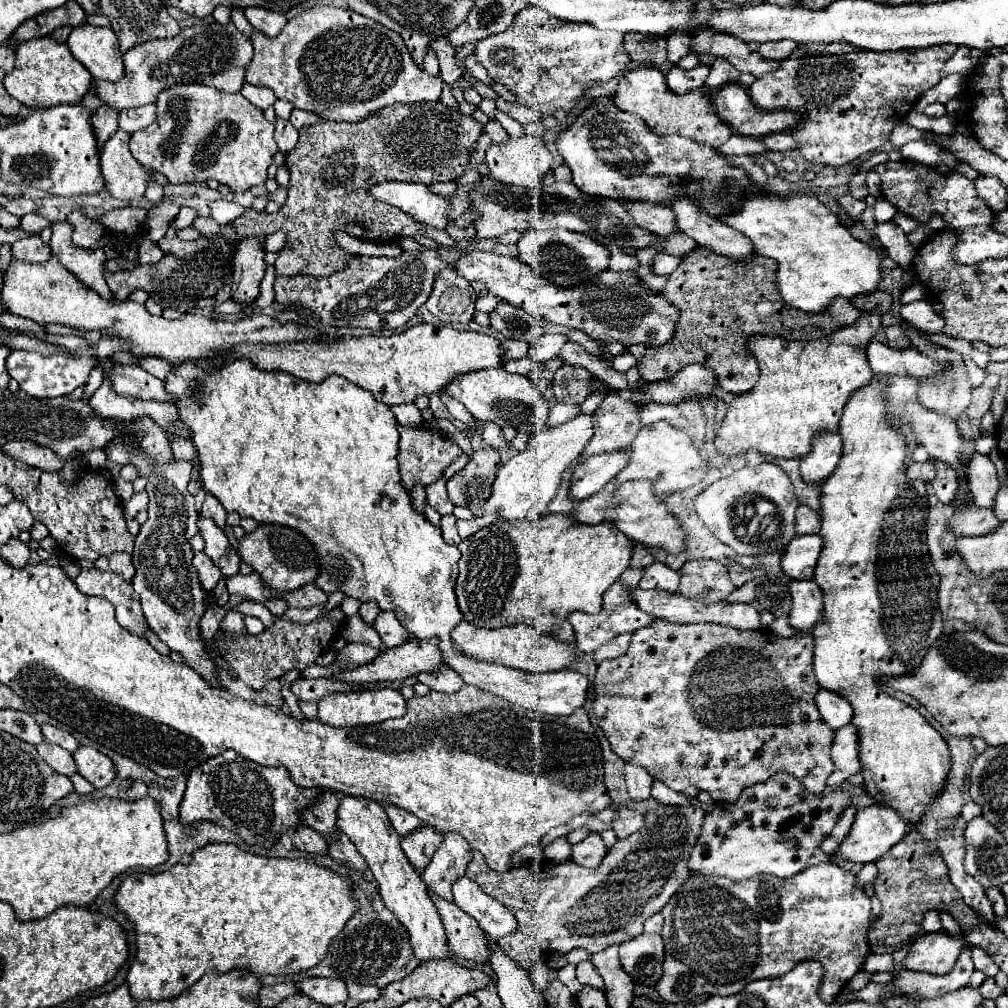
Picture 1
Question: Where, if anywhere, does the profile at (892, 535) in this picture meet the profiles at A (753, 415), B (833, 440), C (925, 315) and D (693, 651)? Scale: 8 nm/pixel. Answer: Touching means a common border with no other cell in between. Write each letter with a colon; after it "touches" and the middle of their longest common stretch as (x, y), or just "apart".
A: touches (848, 400)
B: touches (839, 457)
C: apart
D: touches (812, 662)

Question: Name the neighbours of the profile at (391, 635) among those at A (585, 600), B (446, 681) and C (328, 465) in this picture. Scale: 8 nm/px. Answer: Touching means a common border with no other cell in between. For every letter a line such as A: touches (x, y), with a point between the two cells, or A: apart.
A: apart
B: apart
C: touches (398, 621)

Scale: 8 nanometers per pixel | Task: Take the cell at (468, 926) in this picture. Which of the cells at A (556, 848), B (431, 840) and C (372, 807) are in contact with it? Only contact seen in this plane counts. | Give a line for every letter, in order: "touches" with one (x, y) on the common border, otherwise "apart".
A: apart
B: apart
C: touches (439, 916)

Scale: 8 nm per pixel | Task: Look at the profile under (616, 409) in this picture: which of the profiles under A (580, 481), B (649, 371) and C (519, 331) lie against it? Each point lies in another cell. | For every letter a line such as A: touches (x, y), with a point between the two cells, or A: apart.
A: touches (606, 452)
B: apart
C: apart

